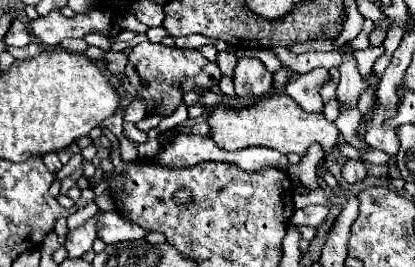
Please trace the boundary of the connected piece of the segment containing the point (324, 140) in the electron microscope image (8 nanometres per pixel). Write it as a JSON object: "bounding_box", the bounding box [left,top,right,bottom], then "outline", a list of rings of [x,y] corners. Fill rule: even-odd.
{"bounding_box":[207,94,339,156],"outline":[[[273,94],[261,98],[257,104],[243,108],[227,108],[219,104],[211,108],[207,124],[209,124],[209,138],[213,138],[215,144],[227,152],[235,152],[249,146],[263,146],[263,148],[273,148],[281,154],[297,152],[299,156],[303,156],[313,142],[319,142],[325,152],[331,152],[337,146],[337,136],[339,136],[337,126],[327,122],[323,114],[307,114],[287,94]]]}

